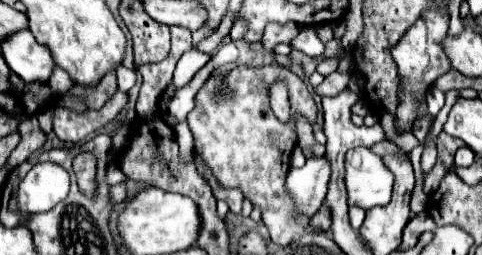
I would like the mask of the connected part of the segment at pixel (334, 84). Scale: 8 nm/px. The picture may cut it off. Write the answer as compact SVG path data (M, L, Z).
M332 73L332 75L324 77L324 81L322 81L314 91L316 91L316 95L320 95L320 97L334 97L334 95L338 95L340 91L346 89L348 79L350 79L348 75Z

